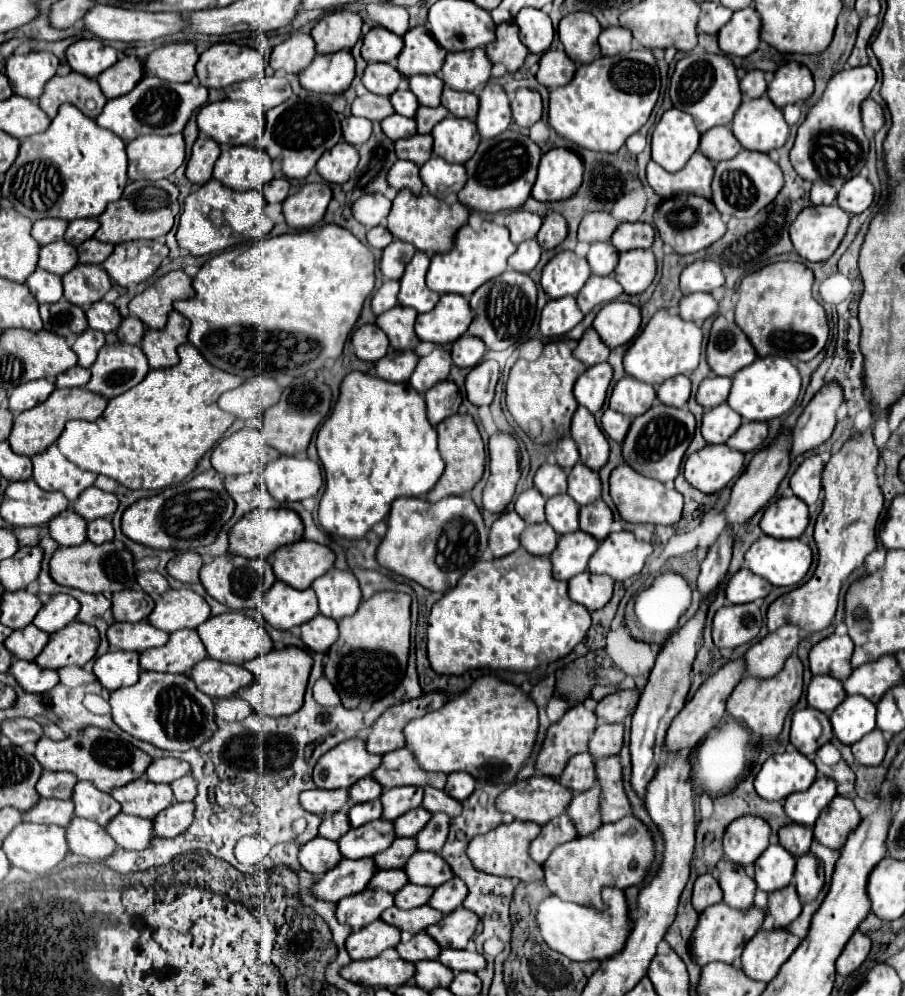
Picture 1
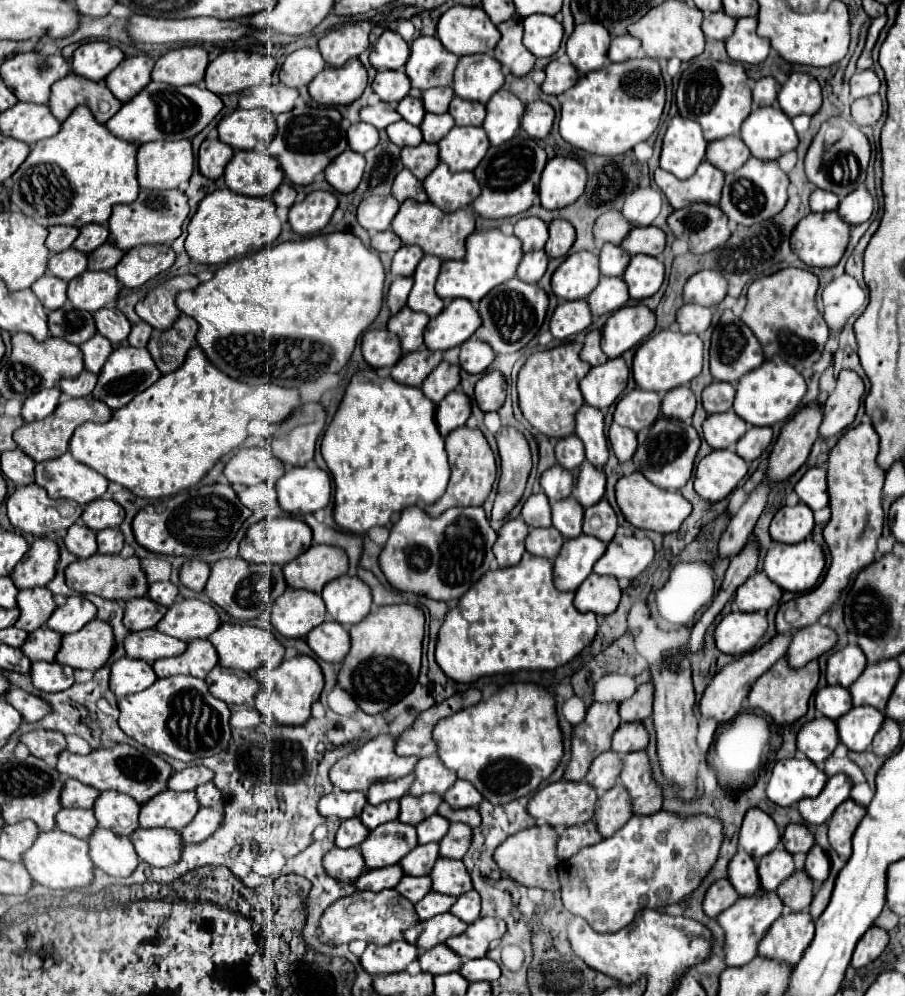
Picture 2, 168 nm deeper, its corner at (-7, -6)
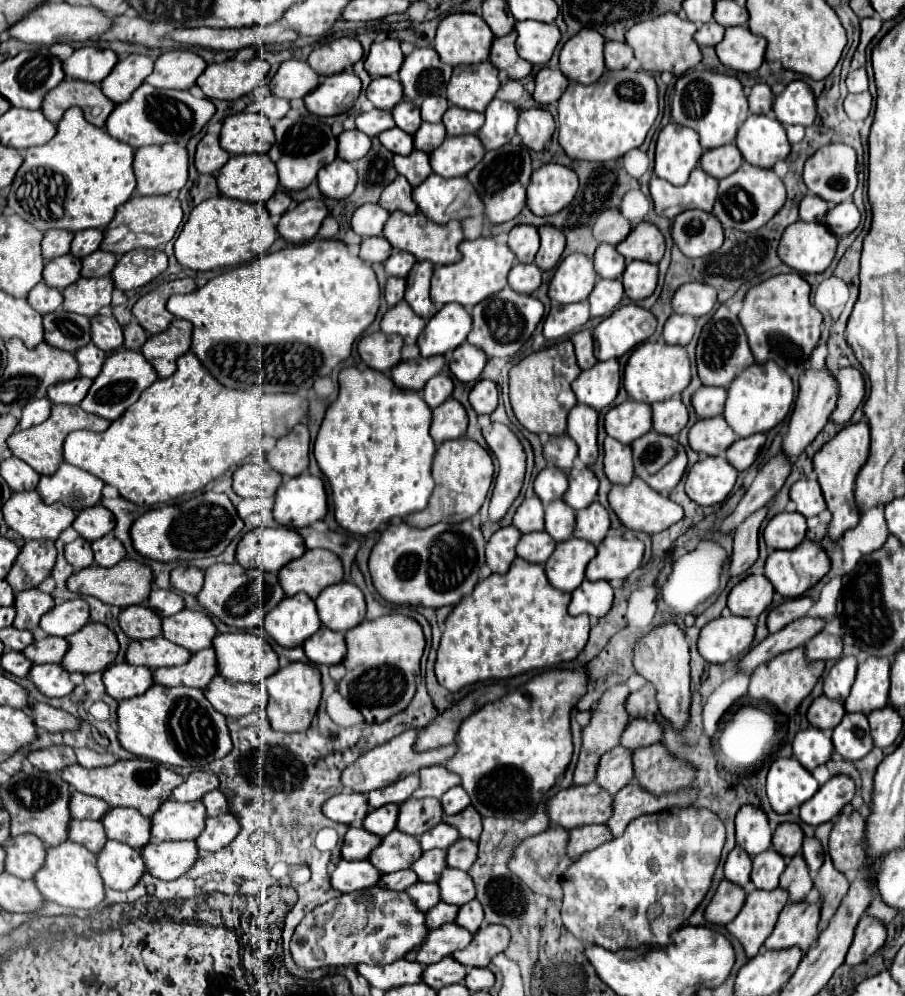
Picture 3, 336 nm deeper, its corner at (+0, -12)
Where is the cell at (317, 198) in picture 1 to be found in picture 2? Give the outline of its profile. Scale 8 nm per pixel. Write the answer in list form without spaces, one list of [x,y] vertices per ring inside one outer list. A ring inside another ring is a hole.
[[[313,191],[301,203],[295,203],[289,209],[289,223],[295,233],[311,235],[321,231],[333,211],[337,209],[337,197],[329,191]]]

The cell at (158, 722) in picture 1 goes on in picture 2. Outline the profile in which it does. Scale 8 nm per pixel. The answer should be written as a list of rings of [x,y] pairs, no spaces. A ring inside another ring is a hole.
[[[191,675],[157,679],[145,691],[119,699],[119,727],[147,749],[181,759],[195,761],[227,749],[231,739],[229,707],[209,695],[207,683]]]

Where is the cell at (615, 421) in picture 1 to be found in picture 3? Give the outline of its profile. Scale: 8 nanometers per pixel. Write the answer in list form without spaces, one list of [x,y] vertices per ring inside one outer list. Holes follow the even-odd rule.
[[[606,437],[604,441],[604,471],[610,483],[614,485],[628,485],[634,477],[634,465],[632,465],[632,451],[628,445],[622,445],[620,441]]]

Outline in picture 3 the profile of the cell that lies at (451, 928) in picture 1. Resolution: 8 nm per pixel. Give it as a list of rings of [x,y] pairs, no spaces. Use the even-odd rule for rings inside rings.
[[[482,923],[482,929],[474,935],[472,943],[456,951],[452,957],[466,967],[488,967],[498,953],[506,951],[508,943],[510,931],[504,925]]]

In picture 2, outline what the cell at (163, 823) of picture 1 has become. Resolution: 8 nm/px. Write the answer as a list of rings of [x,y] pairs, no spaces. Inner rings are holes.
[[[201,807],[195,815],[195,819],[183,827],[183,843],[199,843],[205,841],[211,833],[215,833],[215,829],[221,823],[221,809],[211,809],[211,807]]]

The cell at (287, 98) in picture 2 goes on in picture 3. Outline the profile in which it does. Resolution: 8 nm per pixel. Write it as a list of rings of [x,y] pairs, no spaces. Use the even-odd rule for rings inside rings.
[[[274,95],[262,99],[262,113],[264,113],[272,123],[280,121],[280,119],[288,113],[288,109],[290,109],[290,103],[288,103],[286,99],[280,99],[280,97],[274,97]]]

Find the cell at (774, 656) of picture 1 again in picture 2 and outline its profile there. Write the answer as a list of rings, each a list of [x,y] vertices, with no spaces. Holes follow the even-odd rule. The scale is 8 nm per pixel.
[[[819,623],[803,627],[795,631],[791,637],[791,645],[787,647],[787,653],[785,653],[787,663],[793,669],[803,667],[809,661],[817,659],[819,655],[823,655],[825,651],[829,651],[835,643],[837,643],[837,635],[833,629]]]

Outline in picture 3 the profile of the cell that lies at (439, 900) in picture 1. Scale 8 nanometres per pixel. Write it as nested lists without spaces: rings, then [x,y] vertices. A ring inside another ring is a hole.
[[[478,899],[462,905],[458,911],[458,917],[456,917],[456,923],[460,923],[460,927],[468,929],[470,933],[476,933],[480,929],[482,921],[484,921],[484,911],[482,911],[482,905]]]

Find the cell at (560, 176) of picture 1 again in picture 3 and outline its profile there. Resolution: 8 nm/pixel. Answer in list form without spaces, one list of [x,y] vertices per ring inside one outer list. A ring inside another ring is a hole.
[[[544,163],[532,173],[526,203],[534,215],[552,215],[574,199],[576,189],[578,177],[570,167]]]

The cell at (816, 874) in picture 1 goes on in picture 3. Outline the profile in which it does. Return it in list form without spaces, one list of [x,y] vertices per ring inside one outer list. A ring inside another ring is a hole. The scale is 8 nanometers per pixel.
[[[810,837],[804,841],[804,847],[802,847],[802,853],[804,853],[804,859],[810,867],[810,871],[818,871],[822,861],[824,861],[824,849],[822,849],[822,843],[816,839],[816,837]]]

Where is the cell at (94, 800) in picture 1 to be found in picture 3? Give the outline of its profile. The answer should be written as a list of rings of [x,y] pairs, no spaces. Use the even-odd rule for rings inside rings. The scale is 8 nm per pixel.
[[[124,807],[110,809],[102,819],[108,839],[126,843],[134,849],[142,849],[144,845],[148,845],[148,841],[152,837],[150,823],[152,823],[150,817],[144,817],[136,809],[124,809]]]

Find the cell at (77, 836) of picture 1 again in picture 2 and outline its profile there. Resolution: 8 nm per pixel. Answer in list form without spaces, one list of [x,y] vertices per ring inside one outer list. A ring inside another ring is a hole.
[[[97,827],[91,833],[91,839],[87,839],[87,843],[89,843],[91,861],[107,875],[127,877],[139,865],[139,857],[129,837],[121,837],[115,835],[113,831]]]

